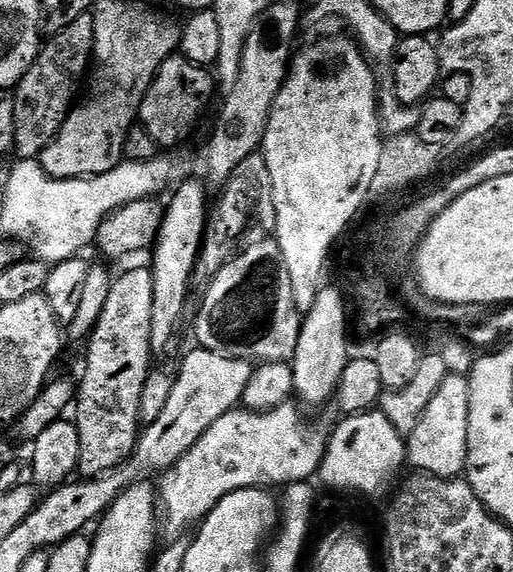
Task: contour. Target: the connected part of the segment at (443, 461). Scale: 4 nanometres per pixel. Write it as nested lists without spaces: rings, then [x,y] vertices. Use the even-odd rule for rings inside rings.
[[[451,374],[439,384],[439,392],[431,399],[431,404],[419,418],[419,424],[407,435],[407,462],[414,471],[422,474],[433,474],[436,478],[457,480],[465,473],[465,461],[467,460],[467,416],[471,408],[471,388],[469,380],[463,374]]]

